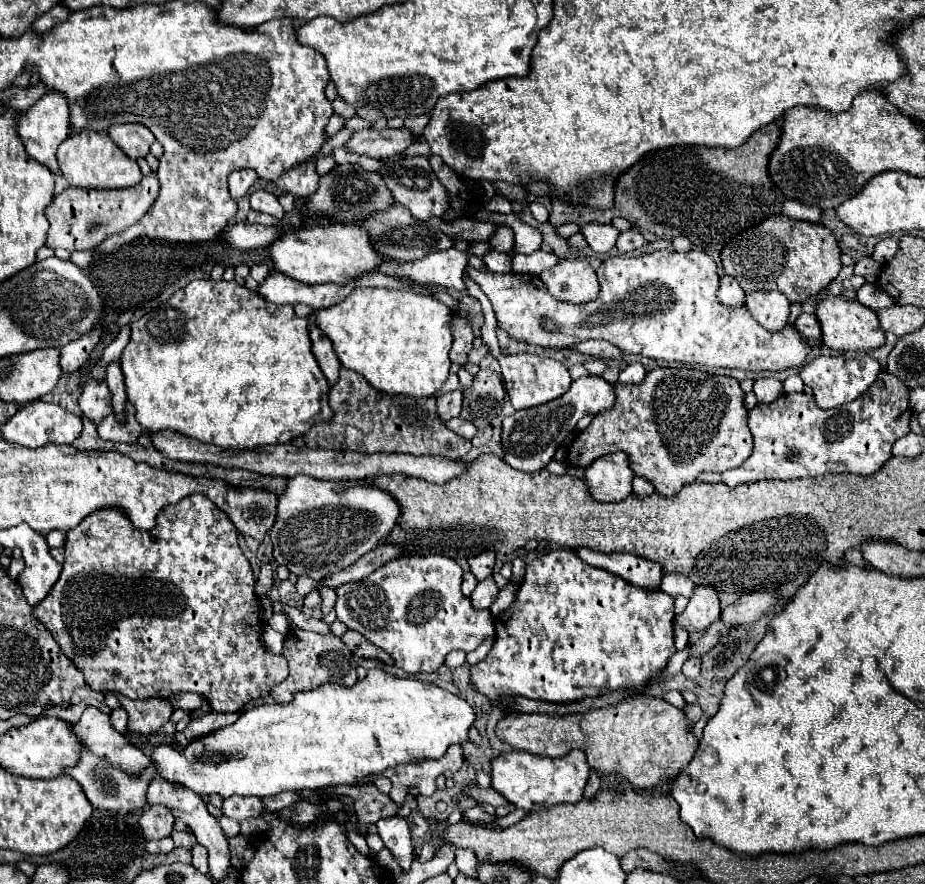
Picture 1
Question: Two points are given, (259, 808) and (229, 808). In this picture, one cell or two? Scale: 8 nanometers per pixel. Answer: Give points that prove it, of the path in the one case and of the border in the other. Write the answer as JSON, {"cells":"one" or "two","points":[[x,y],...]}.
{"cells":"one","points":[[258,810],[235,814]]}

